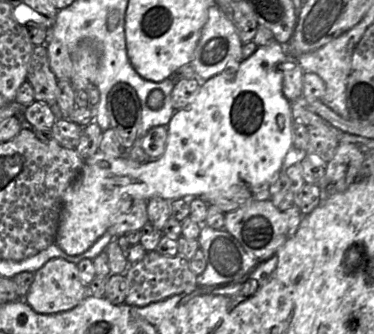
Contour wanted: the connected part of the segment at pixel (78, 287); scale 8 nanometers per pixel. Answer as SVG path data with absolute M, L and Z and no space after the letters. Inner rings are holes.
M53 258L34 273L33 283L23 300L37 313L56 314L73 309L87 296L88 285L79 278L77 264Z

